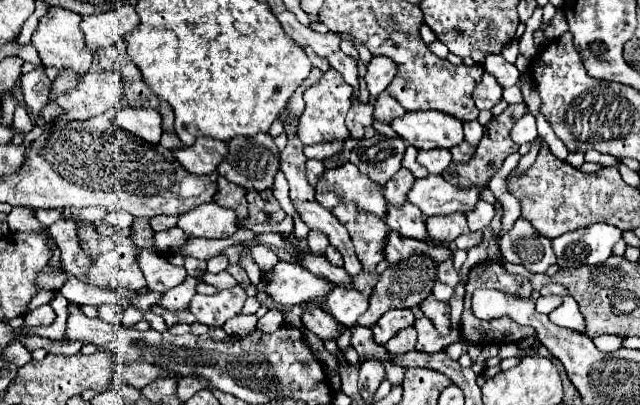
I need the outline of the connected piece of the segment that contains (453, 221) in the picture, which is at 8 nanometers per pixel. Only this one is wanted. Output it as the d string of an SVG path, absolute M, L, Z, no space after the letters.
M454 212L448 216L432 216L426 220L426 230L430 240L434 240L436 244L450 244L458 236L470 232L466 216L462 212Z

